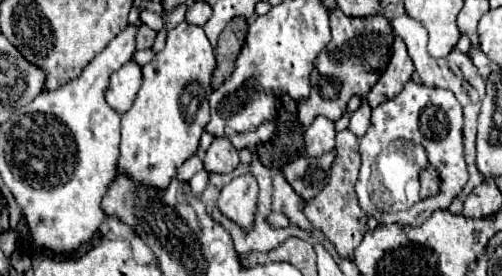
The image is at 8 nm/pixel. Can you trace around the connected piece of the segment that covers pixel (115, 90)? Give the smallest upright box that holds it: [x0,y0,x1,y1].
[105,59,143,113]

